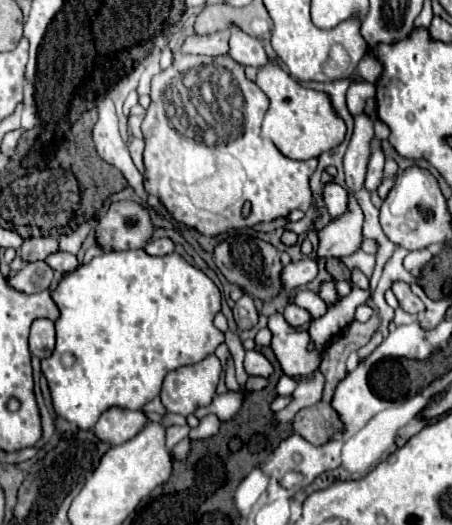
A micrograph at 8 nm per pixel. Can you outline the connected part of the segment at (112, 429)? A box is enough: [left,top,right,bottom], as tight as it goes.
[94,408,148,446]

